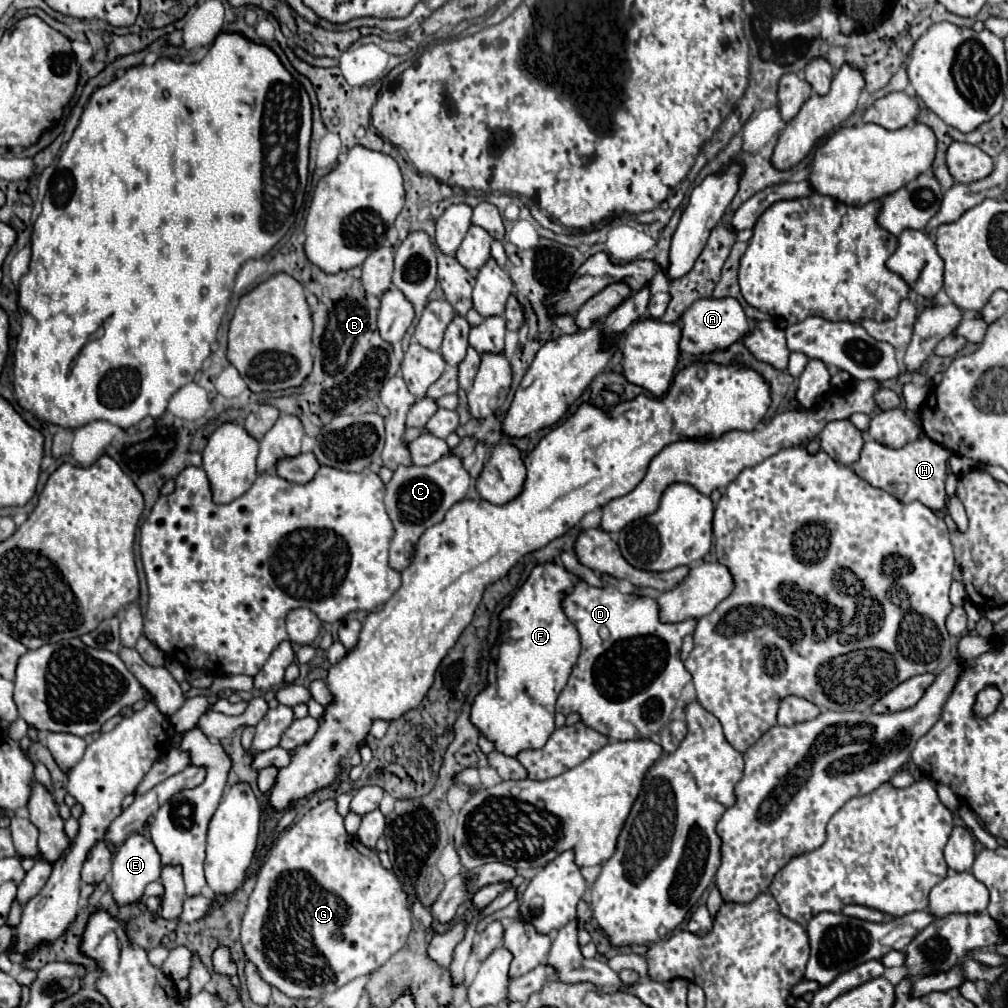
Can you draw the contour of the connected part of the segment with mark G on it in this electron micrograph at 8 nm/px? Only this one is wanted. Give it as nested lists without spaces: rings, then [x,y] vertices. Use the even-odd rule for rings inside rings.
[[[328,799],[328,801],[322,801],[318,803],[314,809],[310,809],[300,821],[296,821],[280,839],[278,843],[274,845],[274,849],[270,851],[266,863],[262,865],[260,873],[258,873],[258,879],[256,879],[256,887],[252,891],[252,895],[248,897],[248,909],[244,913],[244,919],[242,919],[242,935],[240,935],[240,941],[242,941],[242,947],[244,947],[244,953],[246,953],[246,959],[252,961],[262,979],[274,987],[278,987],[282,993],[286,993],[288,997],[294,997],[294,999],[304,999],[304,997],[324,997],[326,993],[332,993],[334,989],[346,985],[348,981],[360,977],[360,975],[368,975],[372,971],[376,971],[378,967],[382,967],[396,951],[400,951],[412,931],[412,909],[410,909],[410,903],[408,903],[408,897],[402,889],[402,885],[398,883],[398,879],[380,865],[380,859],[376,855],[376,851],[364,847],[354,835],[348,835],[346,829],[344,829],[344,817],[336,811],[336,803],[334,799]]]

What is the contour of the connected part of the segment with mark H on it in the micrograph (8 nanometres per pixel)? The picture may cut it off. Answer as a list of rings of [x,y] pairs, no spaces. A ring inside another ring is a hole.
[[[928,437],[910,441],[900,449],[894,449],[894,447],[888,447],[888,445],[882,445],[878,441],[870,439],[864,443],[862,455],[852,465],[852,469],[856,471],[858,477],[868,481],[872,487],[878,487],[884,491],[896,491],[898,483],[906,483],[908,489],[902,497],[904,503],[920,501],[926,507],[930,507],[932,511],[942,511],[946,507],[944,483],[946,483],[946,463],[948,463],[950,455],[952,455],[952,451],[948,451],[946,447],[940,447],[938,443],[932,443]]]

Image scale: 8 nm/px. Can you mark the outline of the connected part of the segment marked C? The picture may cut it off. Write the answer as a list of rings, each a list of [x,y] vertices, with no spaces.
[[[446,453],[440,461],[426,467],[400,465],[394,471],[394,477],[386,485],[386,499],[384,499],[386,511],[394,525],[394,537],[390,541],[390,561],[388,561],[392,569],[402,571],[410,563],[414,555],[414,545],[420,539],[420,535],[428,527],[440,523],[446,511],[468,495],[470,483],[472,479],[464,469],[462,459],[454,453]]]

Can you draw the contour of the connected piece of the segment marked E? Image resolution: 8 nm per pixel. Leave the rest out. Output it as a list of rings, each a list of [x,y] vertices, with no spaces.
[[[130,835],[114,855],[110,891],[116,905],[128,905],[142,897],[148,883],[158,881],[162,873],[160,853],[154,843],[142,835]]]

